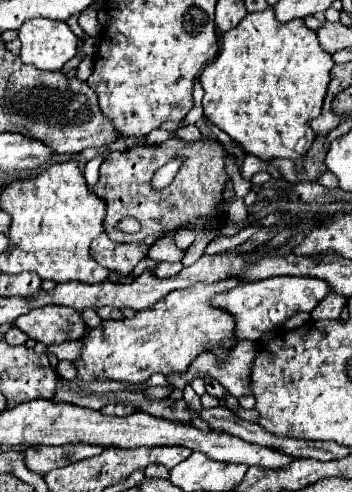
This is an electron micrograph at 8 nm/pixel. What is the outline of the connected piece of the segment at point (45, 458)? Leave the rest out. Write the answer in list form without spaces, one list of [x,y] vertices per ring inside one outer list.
[[[63,444],[63,446],[39,446],[25,450],[25,464],[37,474],[47,474],[55,468],[63,468],[71,462],[87,460],[103,452],[103,446],[93,444]]]

